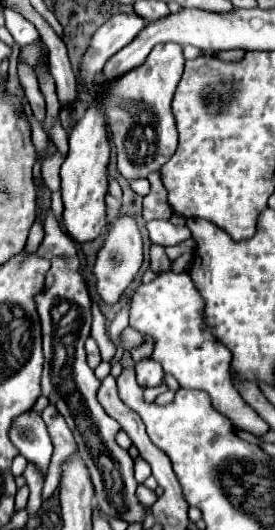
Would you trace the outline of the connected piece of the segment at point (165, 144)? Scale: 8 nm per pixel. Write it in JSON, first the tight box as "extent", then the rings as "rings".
{"extent":[101,44,183,180],"rings":[[[157,44],[137,70],[127,72],[123,78],[109,84],[109,90],[105,88],[101,92],[111,140],[117,148],[117,168],[127,180],[147,178],[151,172],[159,172],[177,150],[171,100],[183,74],[183,62],[179,44]]]}

